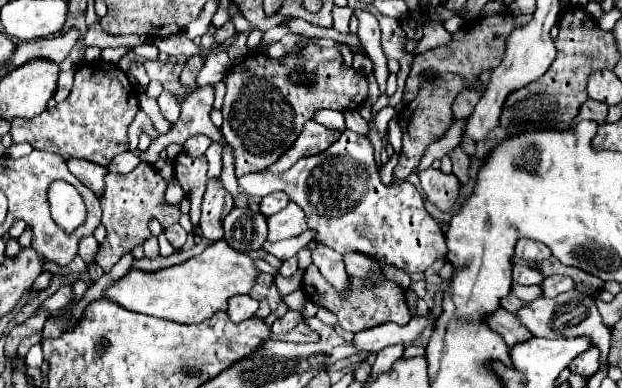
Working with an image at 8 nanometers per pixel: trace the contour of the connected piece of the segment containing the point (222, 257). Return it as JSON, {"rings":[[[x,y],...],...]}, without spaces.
{"rings":[[[219,239],[219,243],[209,245],[201,255],[191,257],[179,265],[163,267],[159,271],[129,269],[121,279],[105,289],[103,297],[133,313],[177,323],[199,323],[217,311],[225,311],[229,297],[237,293],[249,293],[257,275],[259,269],[247,255],[231,249],[227,241]]]}

